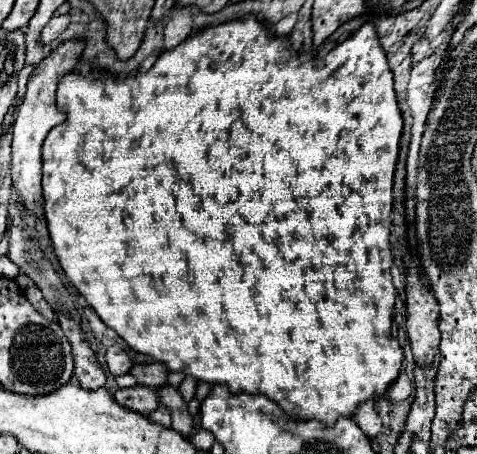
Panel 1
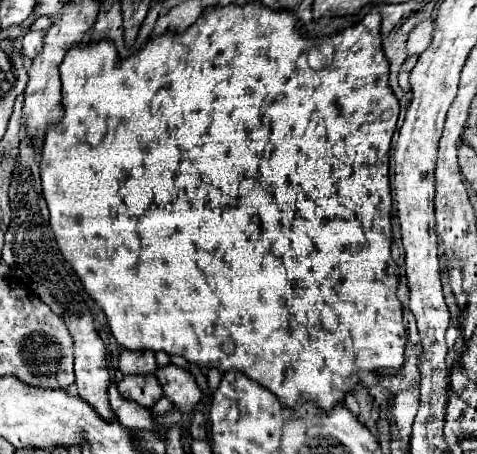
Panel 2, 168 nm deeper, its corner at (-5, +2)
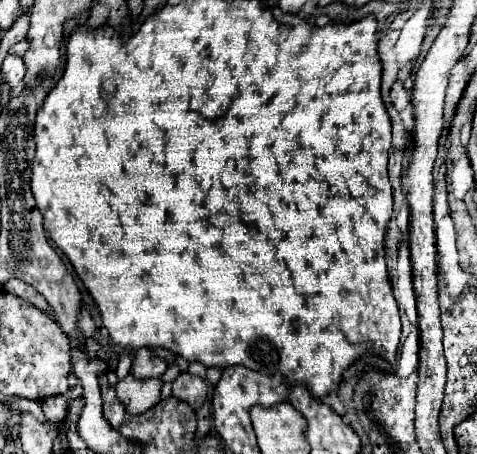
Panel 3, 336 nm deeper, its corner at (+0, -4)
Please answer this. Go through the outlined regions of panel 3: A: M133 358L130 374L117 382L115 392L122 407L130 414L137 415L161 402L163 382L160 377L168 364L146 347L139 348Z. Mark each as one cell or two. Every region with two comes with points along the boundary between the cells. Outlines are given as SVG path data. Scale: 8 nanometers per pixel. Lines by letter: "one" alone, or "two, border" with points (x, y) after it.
A: two, border (130, 373), (133, 377), (155, 377), (159, 379)

